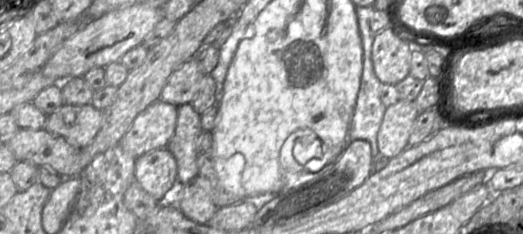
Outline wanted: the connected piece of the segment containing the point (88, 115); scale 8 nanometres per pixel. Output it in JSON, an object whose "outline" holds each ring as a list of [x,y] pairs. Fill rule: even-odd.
{"outline":[[[91,103],[63,104],[47,117],[43,129],[65,138],[76,148],[82,149],[94,140],[102,122],[103,111],[96,109]]]}

